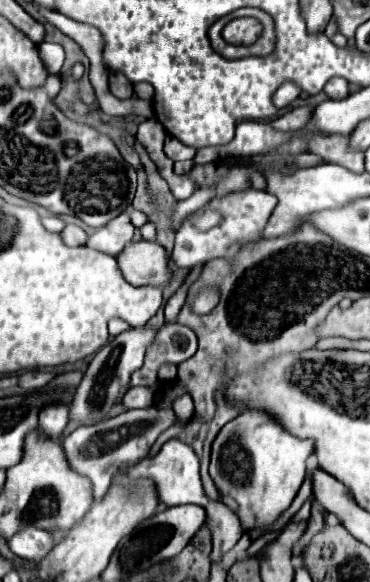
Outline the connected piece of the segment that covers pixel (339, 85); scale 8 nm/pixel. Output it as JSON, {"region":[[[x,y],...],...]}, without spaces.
{"region":[[[332,78],[326,86],[324,86],[324,92],[328,94],[328,98],[330,100],[342,100],[344,96],[348,96],[350,94],[350,90],[348,90],[348,82],[344,80],[344,78]]]}

